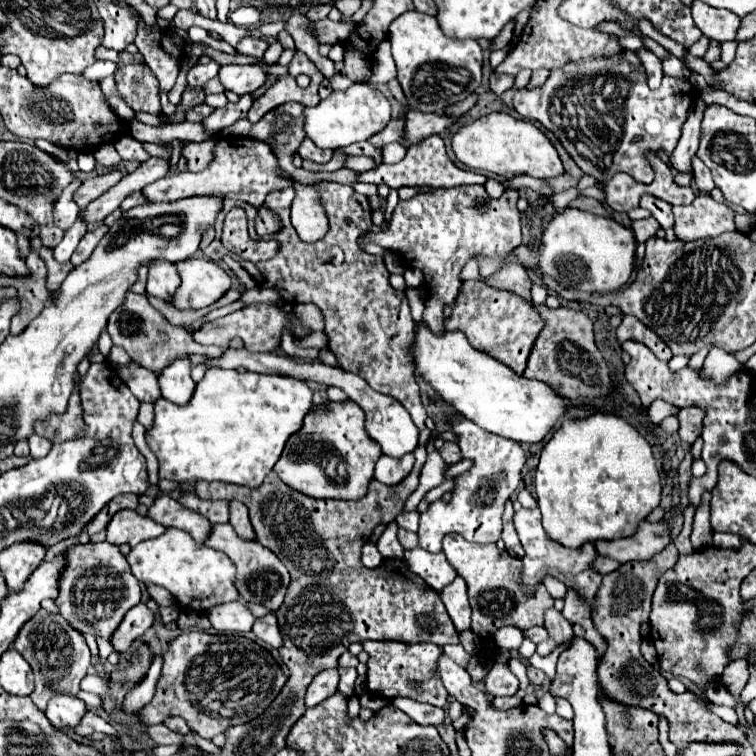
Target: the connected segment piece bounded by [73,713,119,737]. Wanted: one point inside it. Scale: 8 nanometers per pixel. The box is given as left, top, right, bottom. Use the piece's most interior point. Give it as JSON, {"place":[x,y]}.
{"place":[90,723]}

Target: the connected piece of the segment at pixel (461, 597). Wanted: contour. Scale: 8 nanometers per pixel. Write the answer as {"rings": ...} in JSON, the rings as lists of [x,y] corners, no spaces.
{"rings":[[[455,577],[455,581],[439,591],[441,601],[453,619],[457,631],[469,631],[471,629],[471,607],[467,601],[467,585],[461,577]]]}

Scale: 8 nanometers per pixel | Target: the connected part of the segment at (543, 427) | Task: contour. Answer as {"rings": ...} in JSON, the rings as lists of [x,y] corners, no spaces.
{"rings":[[[419,323],[413,343],[415,367],[439,397],[471,419],[485,431],[519,443],[539,443],[555,427],[557,419],[567,413],[571,403],[559,397],[547,383],[519,377],[513,369],[499,363],[487,353],[469,345],[463,333],[443,333],[435,337],[425,323]]]}

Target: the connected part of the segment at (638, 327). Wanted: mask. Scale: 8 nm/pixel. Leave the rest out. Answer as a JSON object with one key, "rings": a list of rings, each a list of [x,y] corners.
{"rings":[[[625,315],[623,323],[617,327],[617,341],[643,341],[643,345],[647,345],[657,357],[661,357],[661,361],[669,361],[673,357],[671,349],[667,345],[663,345],[663,341],[659,341],[659,337],[655,337],[655,333],[651,333],[651,329],[647,329],[637,317]]]}

